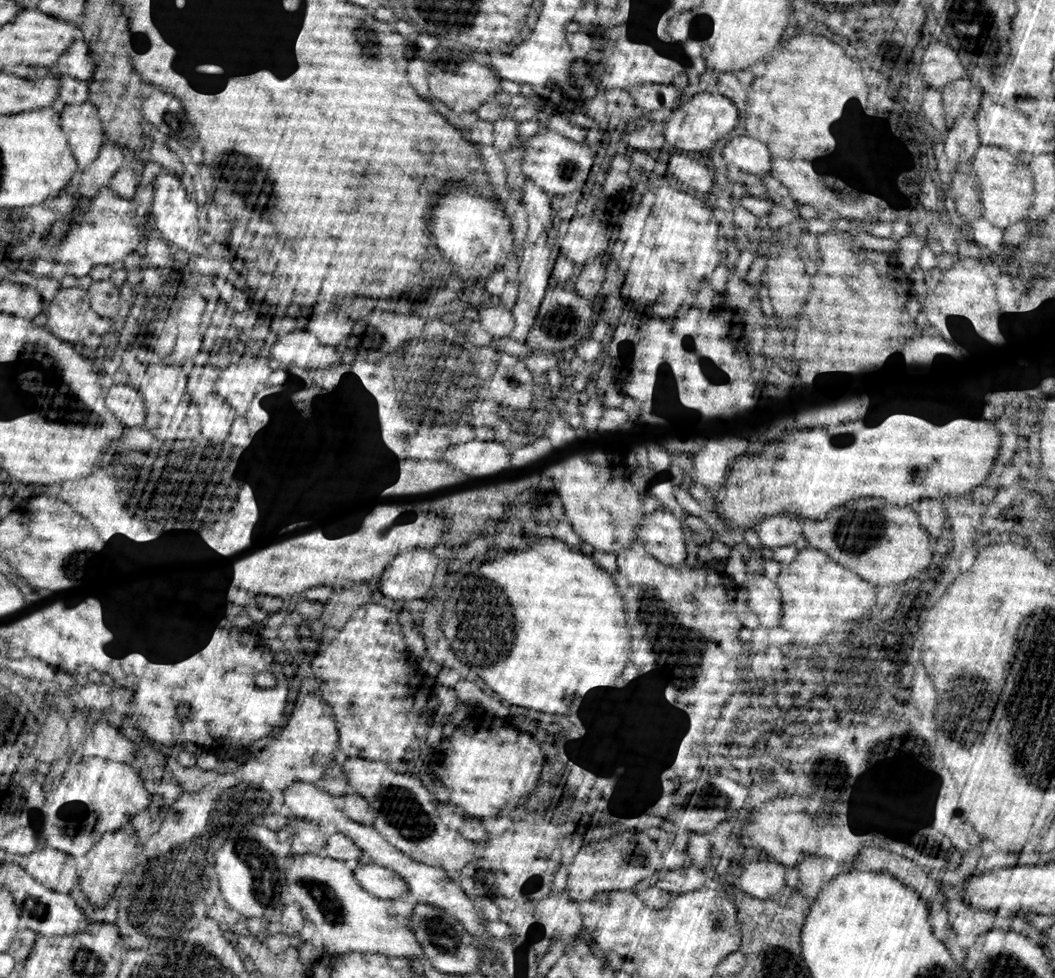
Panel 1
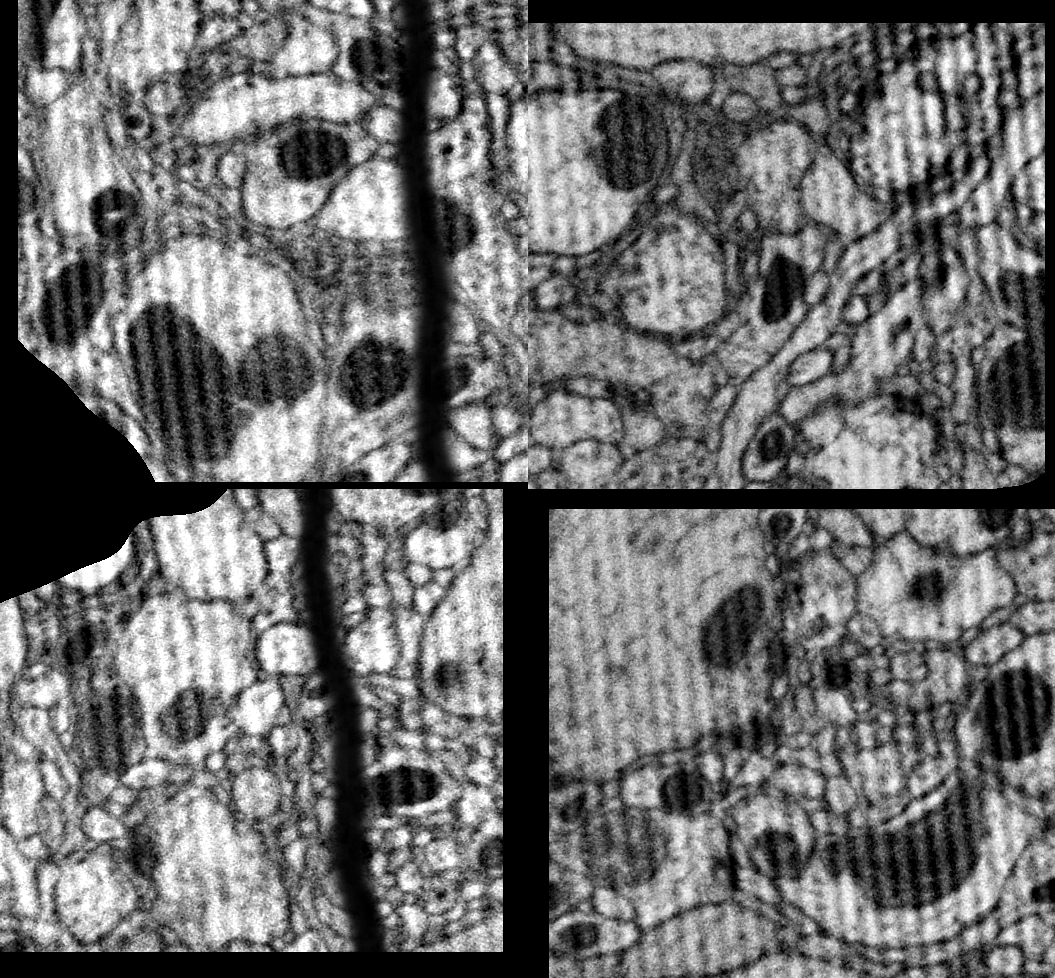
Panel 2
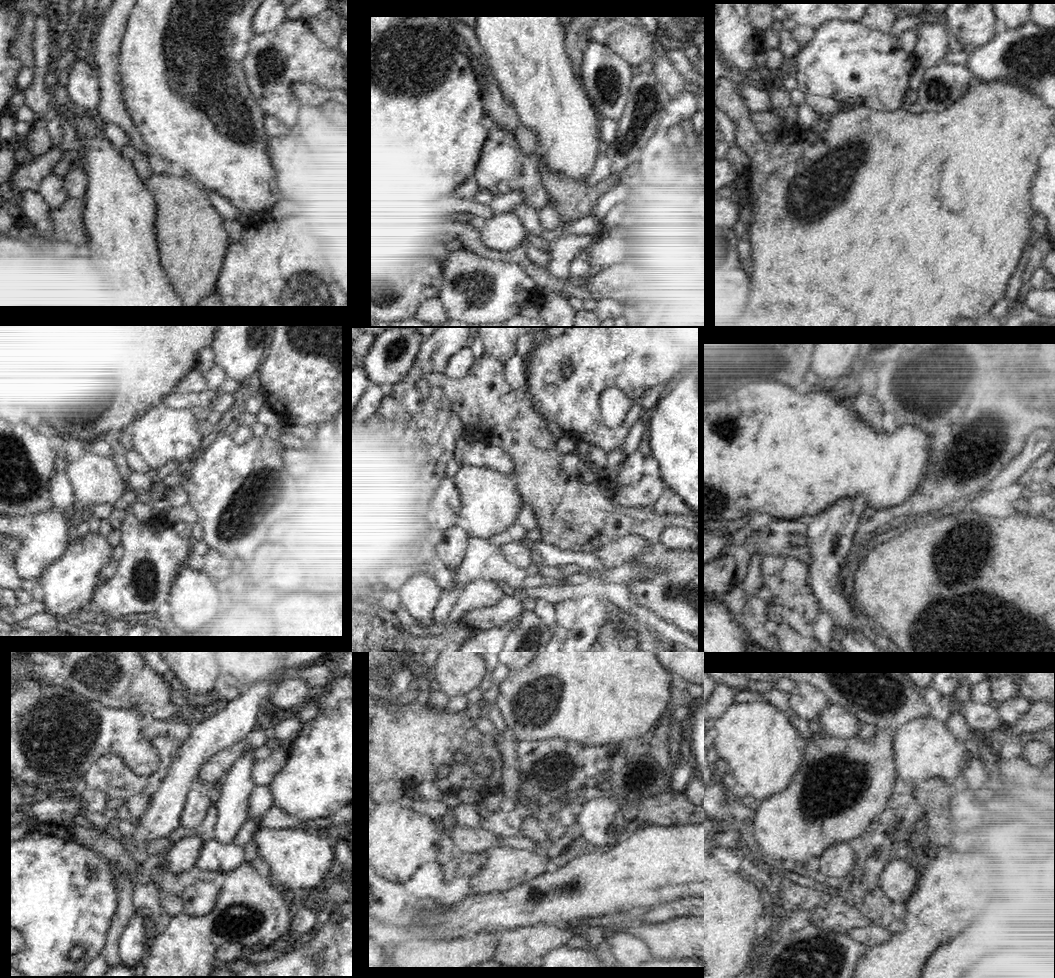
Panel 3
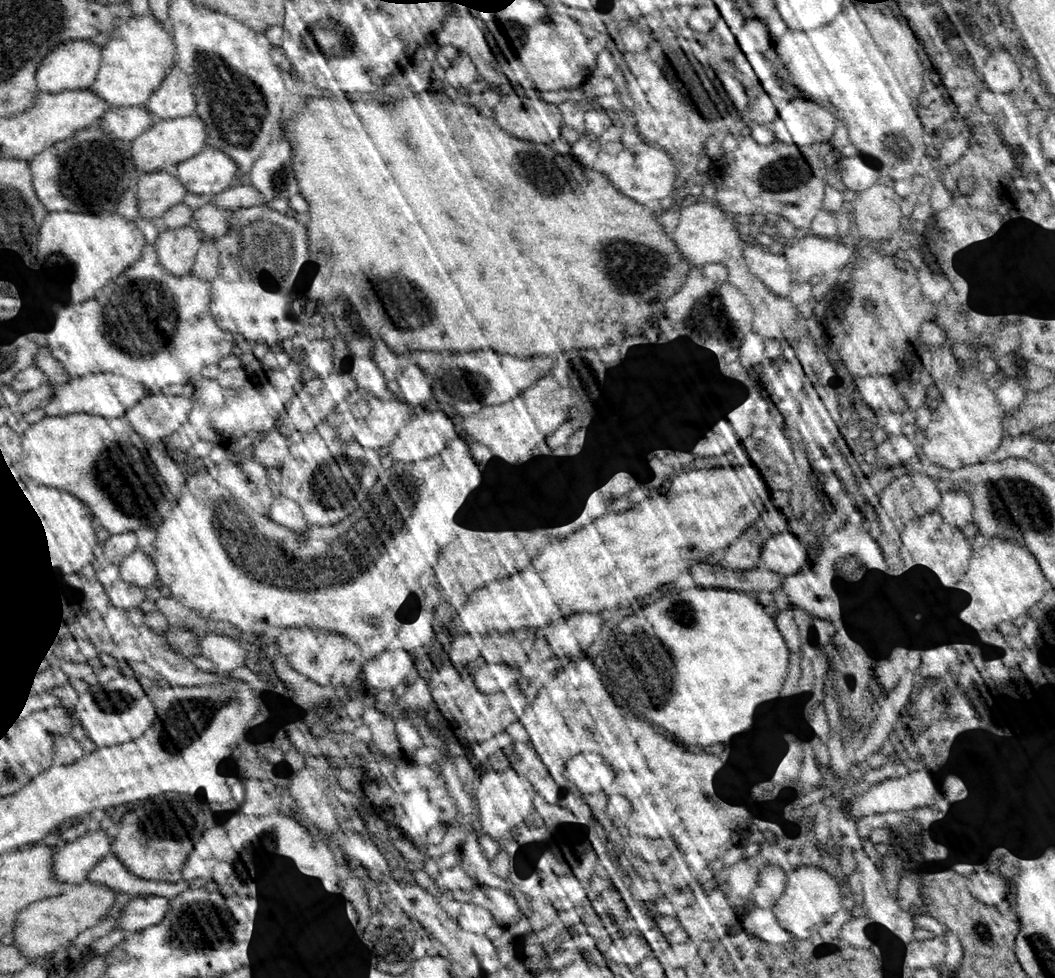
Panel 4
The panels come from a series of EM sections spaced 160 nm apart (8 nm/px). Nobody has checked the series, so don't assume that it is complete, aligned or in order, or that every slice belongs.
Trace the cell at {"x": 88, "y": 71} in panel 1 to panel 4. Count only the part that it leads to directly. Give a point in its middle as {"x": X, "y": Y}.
{"x": 210, "y": 173}

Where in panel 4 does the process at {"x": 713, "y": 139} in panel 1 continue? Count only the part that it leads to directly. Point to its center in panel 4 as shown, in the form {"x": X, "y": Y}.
{"x": 802, "y": 122}

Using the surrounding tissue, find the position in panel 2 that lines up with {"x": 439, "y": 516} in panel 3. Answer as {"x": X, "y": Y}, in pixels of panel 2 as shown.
{"x": 573, "y": 467}

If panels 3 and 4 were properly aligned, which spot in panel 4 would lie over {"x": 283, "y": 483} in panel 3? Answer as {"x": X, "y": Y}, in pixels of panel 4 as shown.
{"x": 667, "y": 60}

